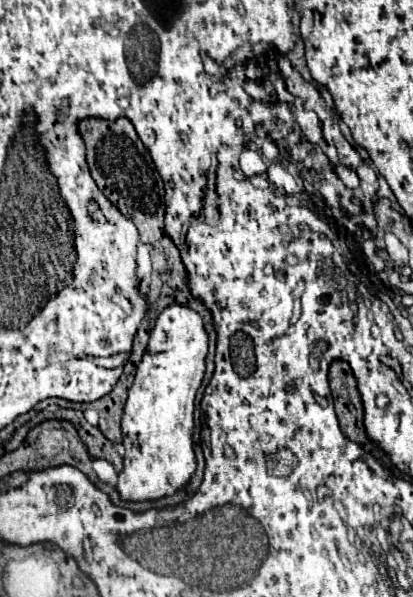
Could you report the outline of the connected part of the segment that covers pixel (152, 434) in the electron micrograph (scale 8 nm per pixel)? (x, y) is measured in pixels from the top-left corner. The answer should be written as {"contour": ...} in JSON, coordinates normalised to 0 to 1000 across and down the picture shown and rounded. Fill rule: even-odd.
{"contour":[[[455,511],[402,514],[363,558],[358,585],[334,611],[295,695],[300,786],[281,809],[295,839],[378,839],[412,832],[470,799],[470,668],[494,635],[499,595],[504,558],[489,531]]]}

